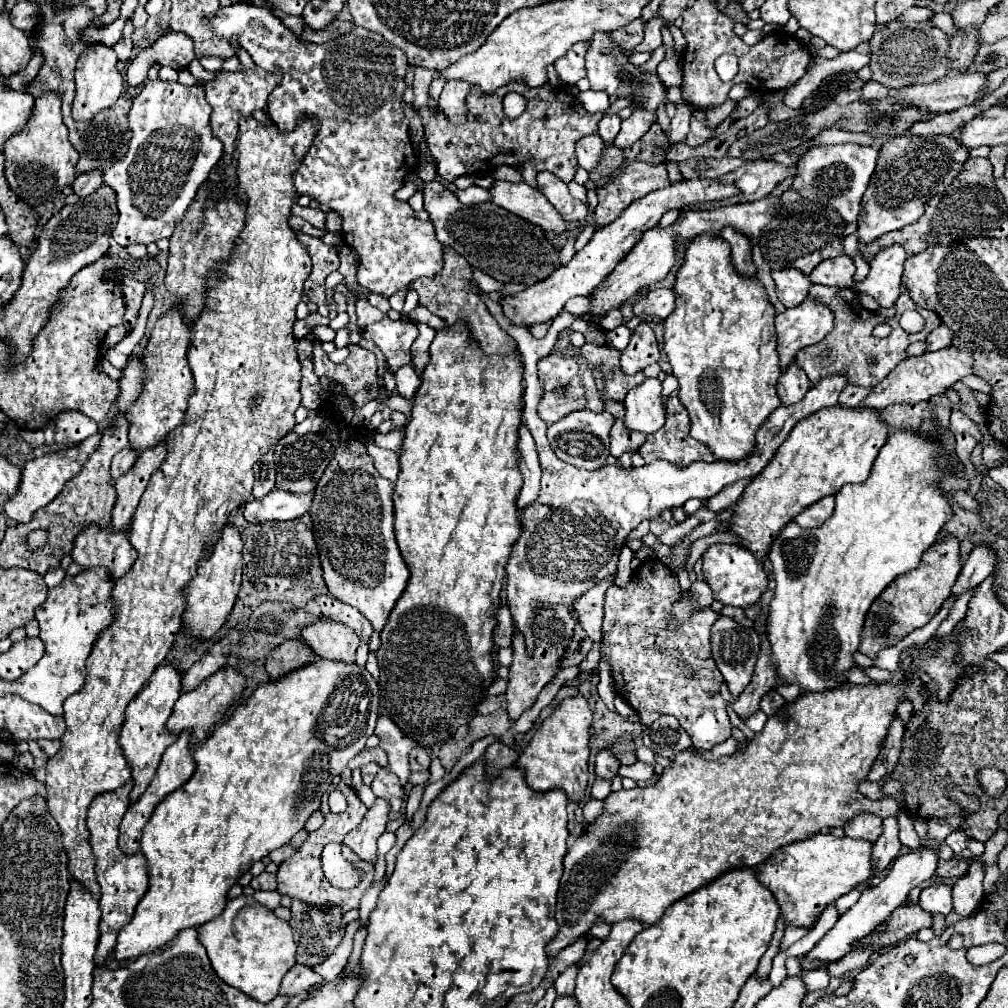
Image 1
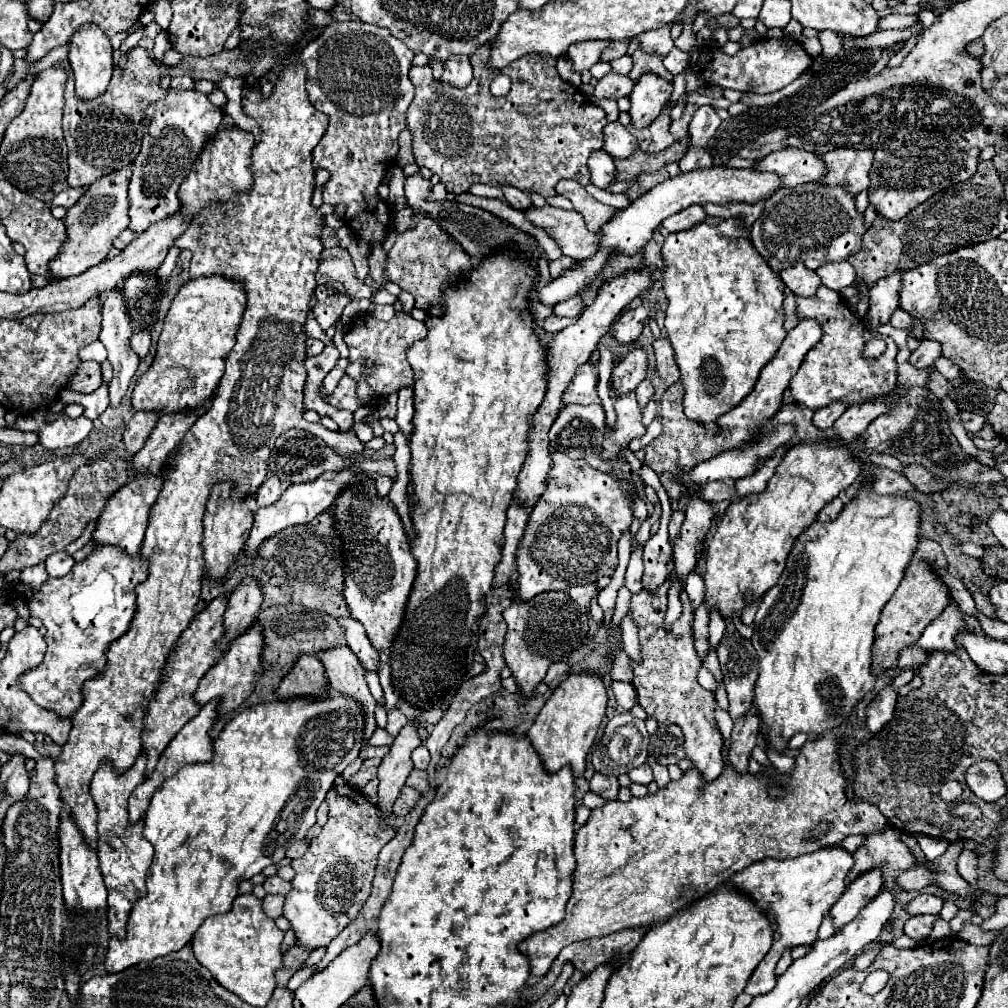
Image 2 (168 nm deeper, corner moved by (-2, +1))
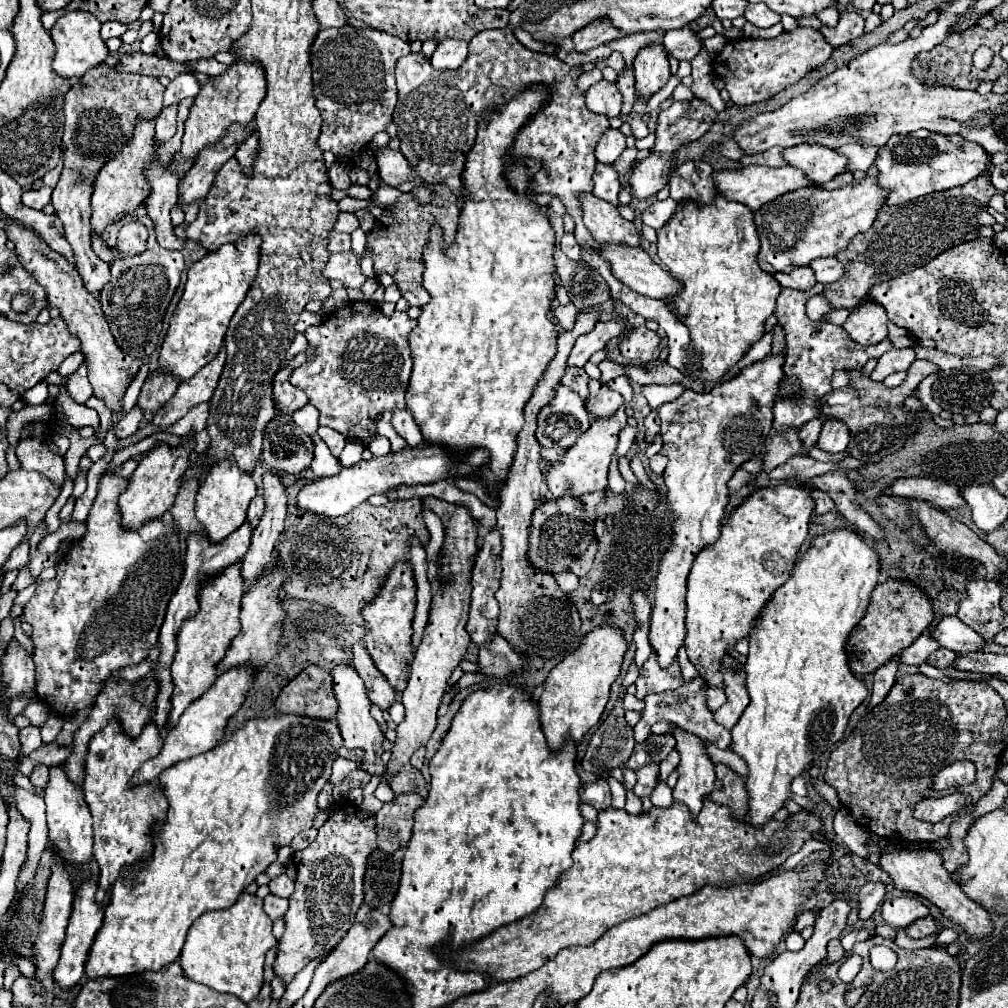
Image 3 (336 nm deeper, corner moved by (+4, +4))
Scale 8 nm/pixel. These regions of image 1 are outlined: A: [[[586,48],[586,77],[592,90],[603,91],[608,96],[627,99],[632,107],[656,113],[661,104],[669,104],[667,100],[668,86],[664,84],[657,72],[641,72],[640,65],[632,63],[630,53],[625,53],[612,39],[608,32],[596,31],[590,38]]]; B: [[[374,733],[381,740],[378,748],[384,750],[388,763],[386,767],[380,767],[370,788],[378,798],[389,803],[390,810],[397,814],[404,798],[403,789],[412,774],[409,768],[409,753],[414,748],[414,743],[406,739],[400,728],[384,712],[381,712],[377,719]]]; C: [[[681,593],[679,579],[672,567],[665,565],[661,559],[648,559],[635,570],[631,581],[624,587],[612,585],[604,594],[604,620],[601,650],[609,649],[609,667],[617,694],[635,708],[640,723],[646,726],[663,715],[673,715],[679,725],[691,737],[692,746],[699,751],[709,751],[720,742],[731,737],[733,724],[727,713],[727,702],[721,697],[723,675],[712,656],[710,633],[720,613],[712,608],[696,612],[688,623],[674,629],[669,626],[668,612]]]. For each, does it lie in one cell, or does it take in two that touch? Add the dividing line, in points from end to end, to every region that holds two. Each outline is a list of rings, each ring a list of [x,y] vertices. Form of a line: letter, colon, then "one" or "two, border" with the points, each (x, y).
A: one
B: two, border (386, 766), (398, 778), (403, 788)
C: one

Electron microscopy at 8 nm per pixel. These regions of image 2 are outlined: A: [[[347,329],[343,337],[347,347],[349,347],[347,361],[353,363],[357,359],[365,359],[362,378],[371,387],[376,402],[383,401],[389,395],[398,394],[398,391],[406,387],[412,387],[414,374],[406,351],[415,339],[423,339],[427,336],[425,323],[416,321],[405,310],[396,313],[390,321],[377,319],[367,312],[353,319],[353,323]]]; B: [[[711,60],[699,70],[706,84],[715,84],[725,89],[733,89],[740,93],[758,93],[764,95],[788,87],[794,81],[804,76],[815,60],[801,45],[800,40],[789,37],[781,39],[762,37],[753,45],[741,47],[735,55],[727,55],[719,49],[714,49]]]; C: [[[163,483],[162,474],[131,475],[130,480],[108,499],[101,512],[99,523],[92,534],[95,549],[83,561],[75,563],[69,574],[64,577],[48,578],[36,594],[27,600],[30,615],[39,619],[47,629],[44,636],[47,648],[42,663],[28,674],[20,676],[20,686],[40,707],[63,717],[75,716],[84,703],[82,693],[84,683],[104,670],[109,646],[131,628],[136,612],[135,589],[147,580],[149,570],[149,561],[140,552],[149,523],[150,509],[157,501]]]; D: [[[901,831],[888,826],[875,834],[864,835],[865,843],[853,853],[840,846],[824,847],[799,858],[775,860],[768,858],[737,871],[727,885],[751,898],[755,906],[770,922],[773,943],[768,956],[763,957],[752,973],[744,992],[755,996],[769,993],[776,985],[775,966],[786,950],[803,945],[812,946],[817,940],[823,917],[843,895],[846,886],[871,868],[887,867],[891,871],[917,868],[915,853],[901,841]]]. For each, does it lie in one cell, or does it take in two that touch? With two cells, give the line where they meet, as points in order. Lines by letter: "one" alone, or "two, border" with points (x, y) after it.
A: one
B: one
C: two, border (96, 545), (115, 544), (130, 554), (139, 552)
D: two, border (853, 854), (853, 865), (844, 879), (846, 885)

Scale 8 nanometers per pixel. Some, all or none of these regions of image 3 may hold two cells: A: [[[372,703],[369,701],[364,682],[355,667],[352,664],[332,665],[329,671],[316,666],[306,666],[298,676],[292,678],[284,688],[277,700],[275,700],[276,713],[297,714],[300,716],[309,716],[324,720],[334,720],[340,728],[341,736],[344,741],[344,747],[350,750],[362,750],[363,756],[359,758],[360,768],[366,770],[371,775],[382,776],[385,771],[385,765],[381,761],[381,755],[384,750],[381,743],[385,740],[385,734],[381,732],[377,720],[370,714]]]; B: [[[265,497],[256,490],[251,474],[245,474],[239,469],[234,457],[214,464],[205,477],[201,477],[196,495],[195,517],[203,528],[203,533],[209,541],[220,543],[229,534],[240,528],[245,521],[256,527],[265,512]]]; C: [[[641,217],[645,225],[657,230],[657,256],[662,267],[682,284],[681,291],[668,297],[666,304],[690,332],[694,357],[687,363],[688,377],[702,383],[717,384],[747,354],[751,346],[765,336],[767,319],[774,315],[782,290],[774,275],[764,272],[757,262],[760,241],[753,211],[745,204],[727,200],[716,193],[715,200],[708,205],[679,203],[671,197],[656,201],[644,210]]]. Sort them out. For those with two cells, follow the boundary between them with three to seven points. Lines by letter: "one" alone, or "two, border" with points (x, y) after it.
A: two, border (329, 671), (332, 692), (337, 703), (336, 720)
B: two, border (259, 492), (249, 502), (246, 512), (247, 520)
C: two, border (682, 203), (680, 208), (657, 230)

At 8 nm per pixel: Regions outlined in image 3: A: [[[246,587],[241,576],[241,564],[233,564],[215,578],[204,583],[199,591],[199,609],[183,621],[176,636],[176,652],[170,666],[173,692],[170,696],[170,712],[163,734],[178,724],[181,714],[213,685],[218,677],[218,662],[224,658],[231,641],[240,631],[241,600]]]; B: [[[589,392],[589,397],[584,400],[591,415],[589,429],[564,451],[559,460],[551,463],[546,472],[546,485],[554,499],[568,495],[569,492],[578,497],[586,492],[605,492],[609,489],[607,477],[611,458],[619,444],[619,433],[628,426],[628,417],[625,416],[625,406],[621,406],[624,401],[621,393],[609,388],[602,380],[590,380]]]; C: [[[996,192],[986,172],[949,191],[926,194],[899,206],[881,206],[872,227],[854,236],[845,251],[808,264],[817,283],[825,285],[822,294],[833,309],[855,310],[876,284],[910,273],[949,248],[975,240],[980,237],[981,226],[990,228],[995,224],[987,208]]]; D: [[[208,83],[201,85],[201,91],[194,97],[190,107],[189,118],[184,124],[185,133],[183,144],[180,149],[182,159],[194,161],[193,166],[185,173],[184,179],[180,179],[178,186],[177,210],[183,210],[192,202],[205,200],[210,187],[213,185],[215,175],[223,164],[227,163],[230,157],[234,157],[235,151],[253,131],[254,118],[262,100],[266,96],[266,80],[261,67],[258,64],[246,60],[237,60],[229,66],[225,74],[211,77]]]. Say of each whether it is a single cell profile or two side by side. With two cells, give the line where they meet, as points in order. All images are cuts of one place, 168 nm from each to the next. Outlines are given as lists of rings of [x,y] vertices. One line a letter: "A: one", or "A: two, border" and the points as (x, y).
A: one
B: two, border (621, 406), (611, 415), (591, 417)
C: two, border (835, 257), (842, 263), (844, 273), (838, 280), (825, 285)
D: two, border (252, 126), (234, 123), (224, 133), (222, 138), (203, 150), (196, 157), (195, 161)

